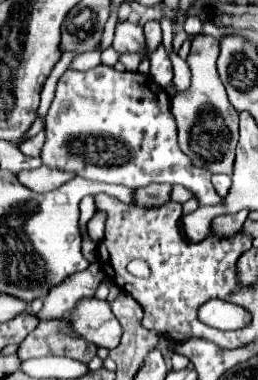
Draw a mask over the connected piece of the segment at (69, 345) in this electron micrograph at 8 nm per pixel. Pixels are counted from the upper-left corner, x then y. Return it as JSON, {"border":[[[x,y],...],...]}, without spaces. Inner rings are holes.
{"border":[[[67,316],[55,322],[39,322],[39,326],[19,344],[17,356],[21,360],[37,356],[67,356],[87,364],[97,354],[97,348],[91,342],[81,342],[69,334]]]}

